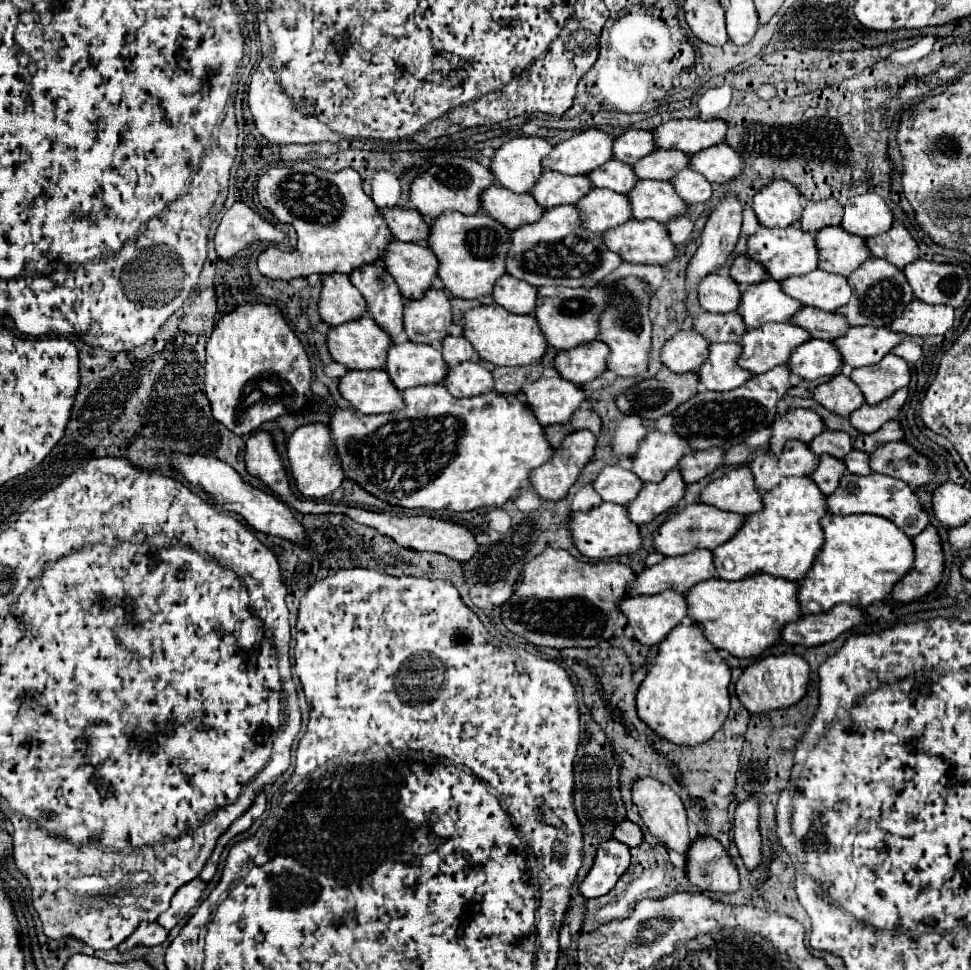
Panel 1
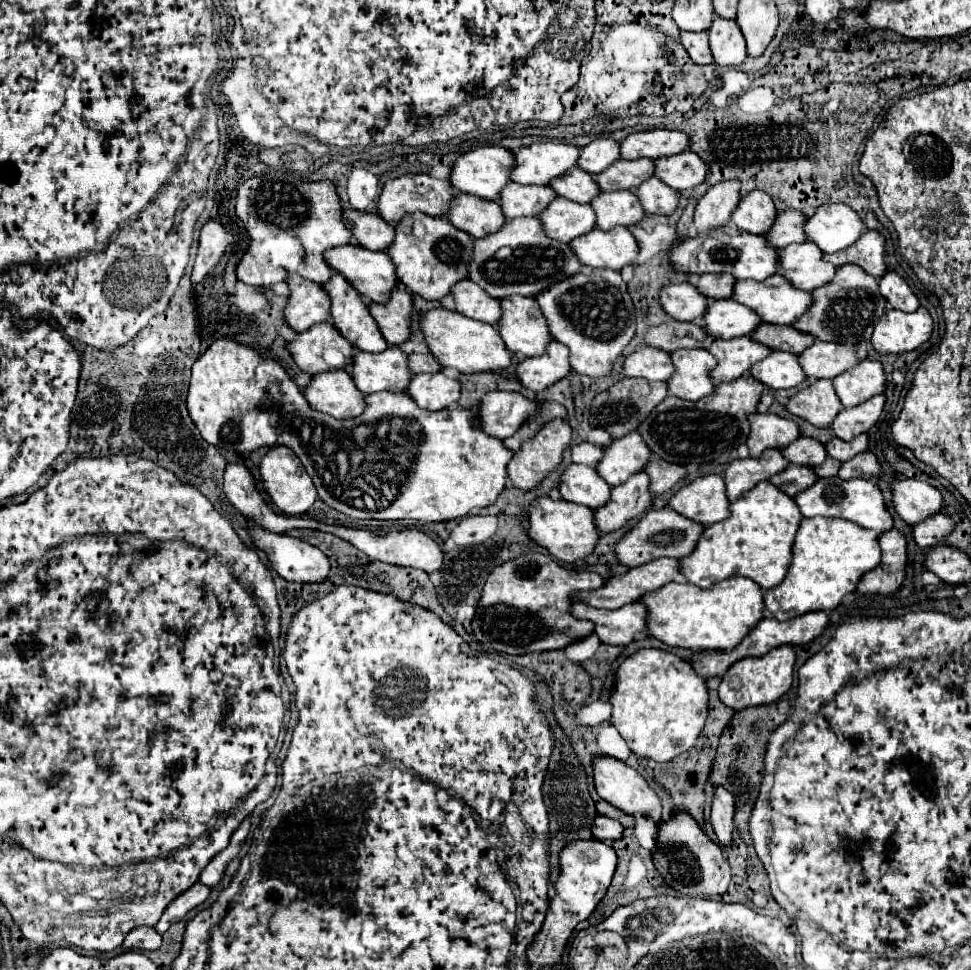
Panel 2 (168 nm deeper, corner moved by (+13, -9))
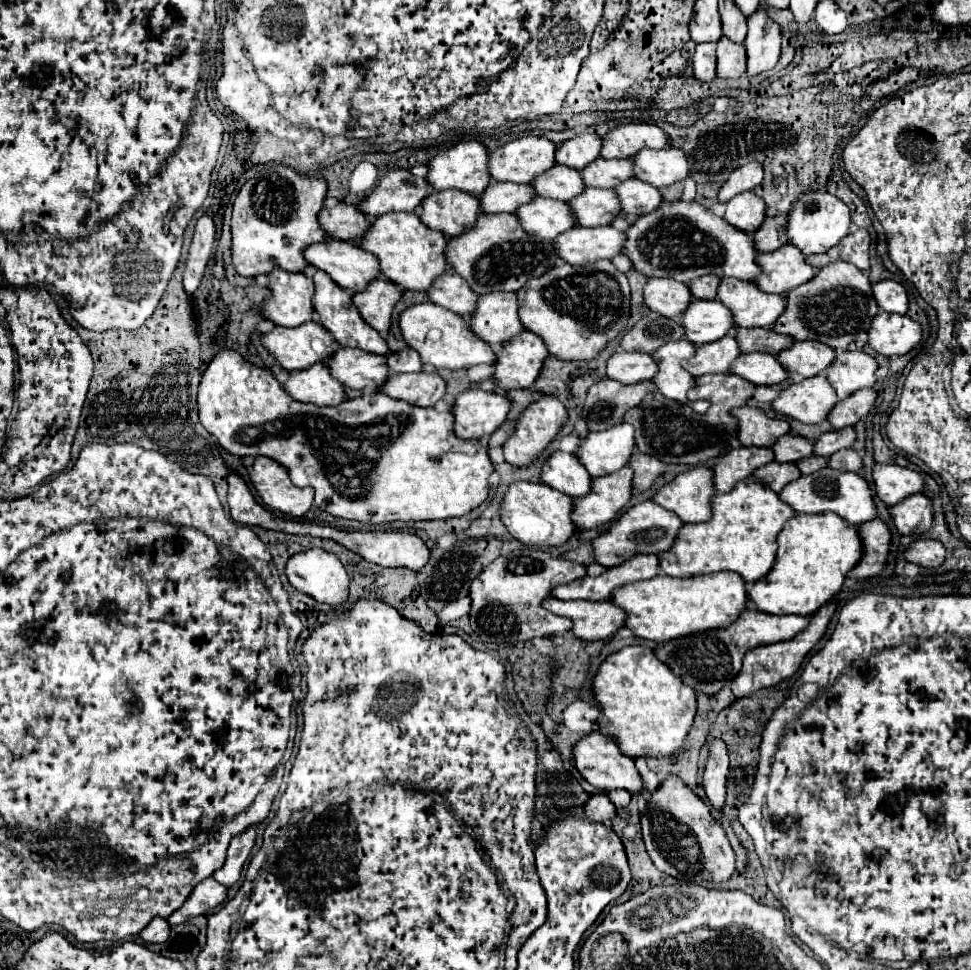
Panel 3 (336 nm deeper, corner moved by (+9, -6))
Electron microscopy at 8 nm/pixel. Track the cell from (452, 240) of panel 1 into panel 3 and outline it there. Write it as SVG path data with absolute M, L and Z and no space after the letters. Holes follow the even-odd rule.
M394 212L380 216L372 224L372 230L360 240L360 246L376 254L382 276L392 280L396 286L402 286L404 290L426 292L434 284L434 278L452 272L450 264L446 262L448 236L440 234L440 230L428 228L414 212Z

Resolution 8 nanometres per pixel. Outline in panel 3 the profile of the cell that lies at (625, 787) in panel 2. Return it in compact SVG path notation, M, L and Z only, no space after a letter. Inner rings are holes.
M592 732L586 738L582 738L576 746L574 746L574 764L580 770L580 774L598 790L614 790L614 788L624 788L630 794L640 794L642 792L642 778L634 766L634 760L624 756L620 752L620 748L616 746L614 740L606 738L604 734Z

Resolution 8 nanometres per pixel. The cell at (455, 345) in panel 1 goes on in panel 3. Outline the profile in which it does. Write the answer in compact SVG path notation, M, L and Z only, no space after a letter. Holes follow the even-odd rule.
M412 348L392 352L392 354L388 356L388 366L390 366L390 372L394 372L394 374L420 372L420 370L422 370L422 362L420 362L420 358L418 358L418 352L412 350Z

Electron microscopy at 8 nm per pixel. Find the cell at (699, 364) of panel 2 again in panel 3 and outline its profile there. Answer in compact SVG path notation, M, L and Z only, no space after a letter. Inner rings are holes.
M676 340L676 342L668 342L666 346L658 348L652 356L656 358L660 372L654 376L654 384L658 386L658 390L676 402L686 404L688 398L688 390L694 386L696 378L690 376L684 368L682 368L682 360L690 358L696 354L696 346L690 340Z

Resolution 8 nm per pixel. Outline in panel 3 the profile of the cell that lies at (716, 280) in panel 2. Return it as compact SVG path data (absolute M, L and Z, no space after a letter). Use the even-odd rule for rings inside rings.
M714 274L702 276L690 284L690 292L702 300L714 300L718 294L718 282L720 282L720 278L716 278Z

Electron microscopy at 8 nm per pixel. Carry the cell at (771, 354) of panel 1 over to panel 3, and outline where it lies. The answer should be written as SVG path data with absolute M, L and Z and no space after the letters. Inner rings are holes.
M726 334L724 338L710 342L710 344L702 344L696 354L692 358L688 358L686 362L682 362L682 366L698 376L704 374L718 374L718 372L730 372L732 362L740 356L740 348L738 342L732 334Z

